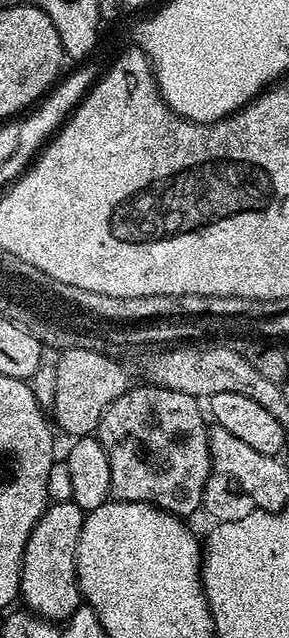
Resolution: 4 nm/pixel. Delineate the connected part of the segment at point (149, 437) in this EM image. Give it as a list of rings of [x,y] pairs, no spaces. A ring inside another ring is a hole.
[[[152,385],[130,386],[105,410],[97,426],[95,437],[111,461],[110,496],[118,503],[149,503],[161,507],[178,517],[190,517],[202,510],[203,489],[213,471],[209,452],[209,432],[206,412],[199,404],[198,396],[179,393],[175,389],[163,389]]]

